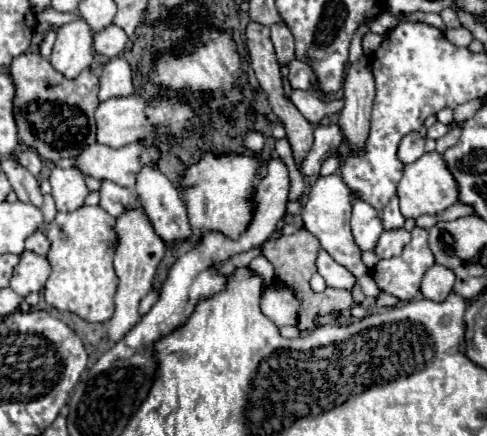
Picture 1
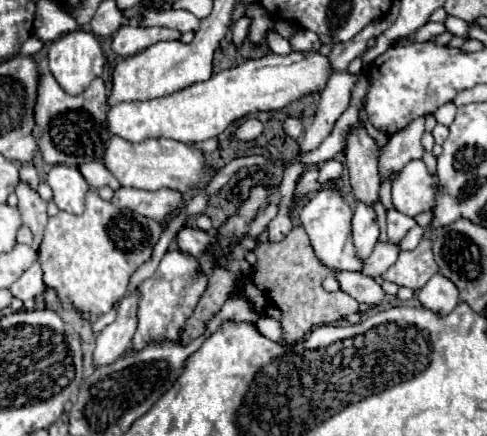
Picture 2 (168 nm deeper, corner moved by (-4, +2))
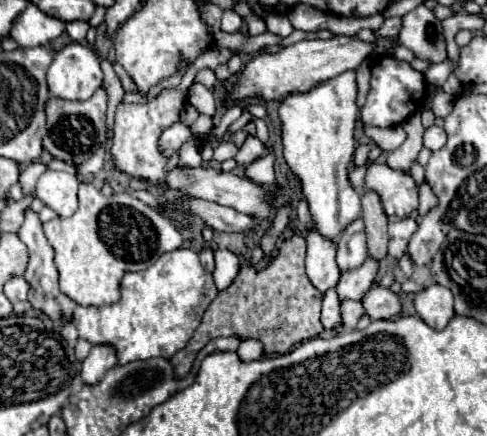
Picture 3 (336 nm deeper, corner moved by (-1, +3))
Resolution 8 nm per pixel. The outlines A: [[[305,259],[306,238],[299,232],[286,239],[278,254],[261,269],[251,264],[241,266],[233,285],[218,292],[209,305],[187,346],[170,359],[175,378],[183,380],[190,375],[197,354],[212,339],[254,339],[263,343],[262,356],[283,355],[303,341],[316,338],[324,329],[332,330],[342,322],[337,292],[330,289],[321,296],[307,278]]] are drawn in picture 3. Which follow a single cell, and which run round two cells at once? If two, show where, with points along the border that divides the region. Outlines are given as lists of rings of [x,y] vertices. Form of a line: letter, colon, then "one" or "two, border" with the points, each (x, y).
A: two, border (323, 296), (319, 311), (319, 321), (324, 328)

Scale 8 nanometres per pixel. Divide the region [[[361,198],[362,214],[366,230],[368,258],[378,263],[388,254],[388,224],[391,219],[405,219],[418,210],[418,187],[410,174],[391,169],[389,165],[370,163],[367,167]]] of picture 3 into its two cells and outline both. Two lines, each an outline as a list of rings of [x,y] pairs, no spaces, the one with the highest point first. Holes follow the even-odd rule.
[[[376,162],[368,164],[366,173],[363,192],[379,196],[387,218],[405,219],[418,210],[418,187],[410,174]]]
[[[364,192],[361,206],[360,216],[365,224],[368,258],[381,263],[388,254],[388,224],[391,219],[385,215],[376,193]]]

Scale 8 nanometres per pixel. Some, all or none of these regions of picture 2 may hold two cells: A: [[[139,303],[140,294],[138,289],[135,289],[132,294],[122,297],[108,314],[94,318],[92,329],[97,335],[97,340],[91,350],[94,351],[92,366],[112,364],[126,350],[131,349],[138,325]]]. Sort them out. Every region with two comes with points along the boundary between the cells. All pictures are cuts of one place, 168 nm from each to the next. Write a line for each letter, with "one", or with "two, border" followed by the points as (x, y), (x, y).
A: two, border (116, 306), (115, 317), (97, 335)

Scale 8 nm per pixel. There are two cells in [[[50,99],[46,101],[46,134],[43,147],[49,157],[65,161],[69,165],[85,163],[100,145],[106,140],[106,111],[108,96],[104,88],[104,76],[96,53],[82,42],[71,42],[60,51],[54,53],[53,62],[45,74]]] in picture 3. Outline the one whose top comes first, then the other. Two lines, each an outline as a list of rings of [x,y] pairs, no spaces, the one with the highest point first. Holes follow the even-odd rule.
[[[71,42],[60,51],[56,51],[45,76],[50,98],[85,101],[104,88],[103,70],[96,53],[82,42]]]
[[[106,88],[99,89],[85,101],[50,98],[46,101],[46,134],[42,143],[45,153],[48,154],[49,151],[49,157],[60,159],[69,165],[85,163],[106,140],[107,108]]]

